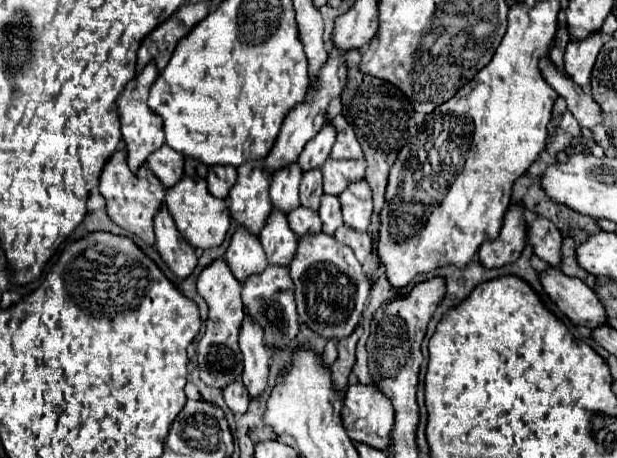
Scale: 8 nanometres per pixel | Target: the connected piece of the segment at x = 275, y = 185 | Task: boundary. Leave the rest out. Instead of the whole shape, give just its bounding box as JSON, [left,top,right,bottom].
[270,161,302,213]

